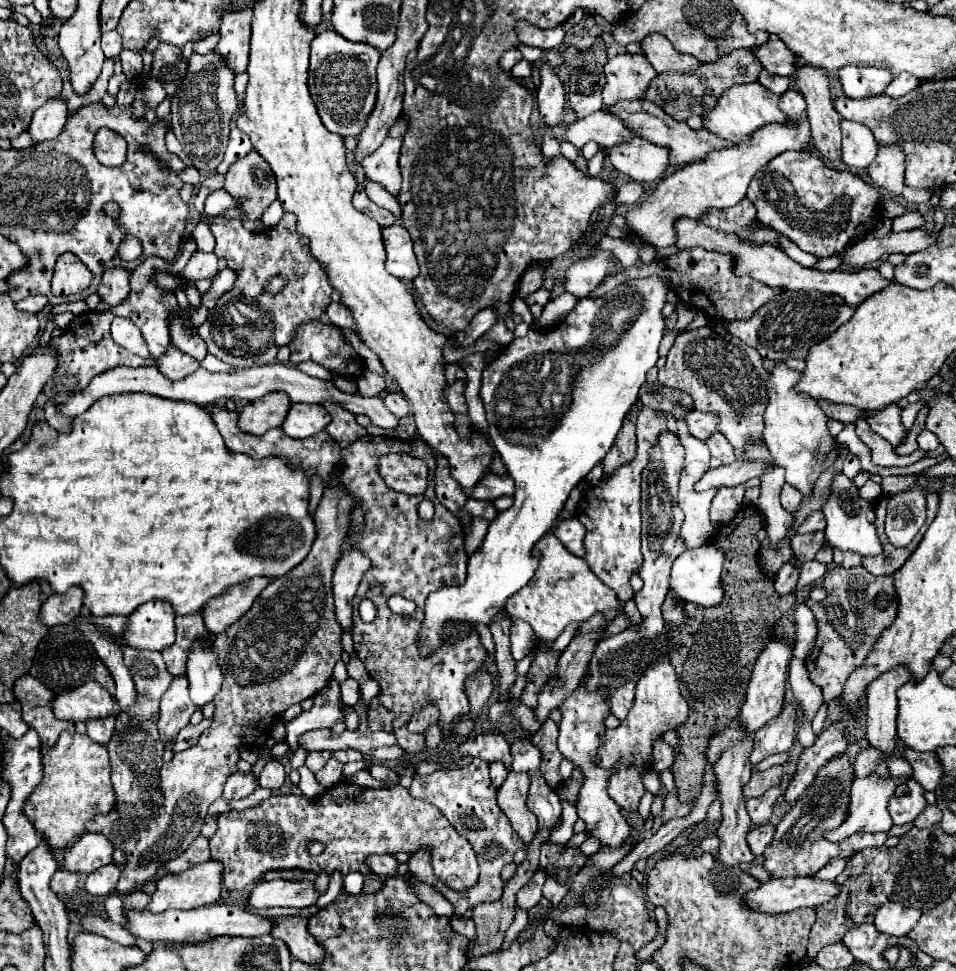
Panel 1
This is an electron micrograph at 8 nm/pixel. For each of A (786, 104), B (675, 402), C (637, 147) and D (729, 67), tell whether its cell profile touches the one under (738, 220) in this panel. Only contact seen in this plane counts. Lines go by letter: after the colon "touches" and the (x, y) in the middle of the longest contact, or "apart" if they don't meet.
A: apart
B: apart
C: apart
D: apart

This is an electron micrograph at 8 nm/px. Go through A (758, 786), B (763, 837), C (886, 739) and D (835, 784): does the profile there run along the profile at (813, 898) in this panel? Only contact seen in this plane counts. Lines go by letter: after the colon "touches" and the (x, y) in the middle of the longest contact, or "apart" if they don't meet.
A: apart
B: apart
C: apart
D: touches (792, 876)

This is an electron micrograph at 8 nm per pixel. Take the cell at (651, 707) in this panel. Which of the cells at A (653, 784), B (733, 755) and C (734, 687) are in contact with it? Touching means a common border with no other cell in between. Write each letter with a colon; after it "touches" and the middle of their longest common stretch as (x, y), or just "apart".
A: touches (642, 779)
B: apart
C: touches (681, 695)

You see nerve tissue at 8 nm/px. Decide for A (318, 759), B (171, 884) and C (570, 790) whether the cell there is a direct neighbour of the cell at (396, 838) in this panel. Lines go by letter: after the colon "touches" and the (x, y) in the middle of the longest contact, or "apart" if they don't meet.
A: apart
B: touches (222, 868)
C: apart

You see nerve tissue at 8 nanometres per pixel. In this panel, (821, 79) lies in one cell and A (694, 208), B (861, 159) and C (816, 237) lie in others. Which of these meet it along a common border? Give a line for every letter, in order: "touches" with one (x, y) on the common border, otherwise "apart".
A: touches (810, 130)
B: touches (841, 139)
C: touches (822, 157)

